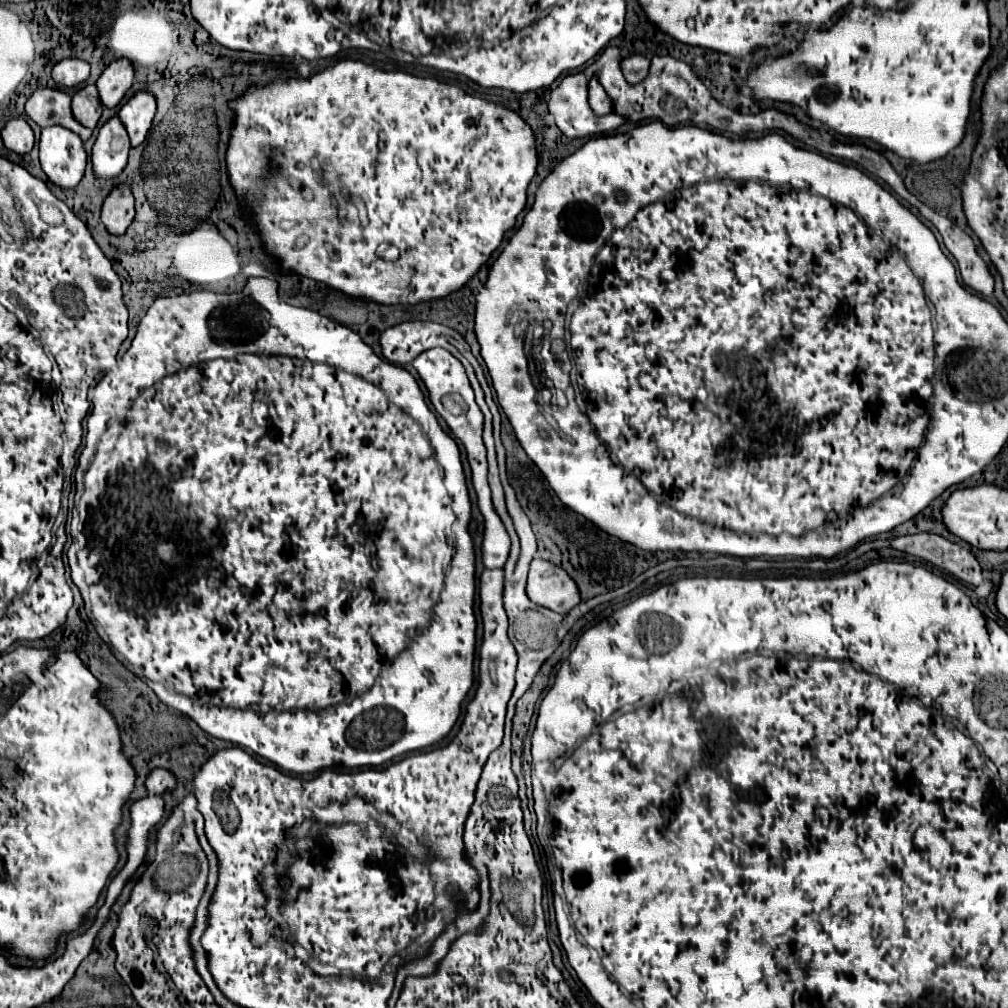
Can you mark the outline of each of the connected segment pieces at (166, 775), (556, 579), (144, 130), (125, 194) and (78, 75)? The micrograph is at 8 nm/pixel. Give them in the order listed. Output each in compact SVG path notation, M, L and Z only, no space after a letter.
M155 769L155 771L149 773L145 785L147 785L149 795L163 795L163 793L175 789L177 779L175 779L175 775L173 775L171 771L167 771L167 769Z
M533 559L527 579L527 595L537 605L553 609L561 615L569 613L581 603L581 593L577 583L565 573L563 567L551 561Z
M137 91L121 107L119 117L121 117L121 121L129 133L133 147L137 147L145 141L155 113L157 113L157 101L155 101L155 95L149 91Z
M117 185L111 189L111 193L103 201L101 219L109 233L121 235L127 231L135 217L135 197L133 191L119 191Z
M67 57L53 67L53 81L63 87L75 87L83 83L87 77L89 77L89 63L75 57Z

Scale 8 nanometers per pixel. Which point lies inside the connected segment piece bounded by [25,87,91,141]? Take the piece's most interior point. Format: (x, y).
(46, 107)

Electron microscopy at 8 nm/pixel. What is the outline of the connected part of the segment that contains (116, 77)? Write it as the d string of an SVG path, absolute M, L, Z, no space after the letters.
M125 57L115 59L109 63L109 67L101 73L97 79L97 89L99 89L99 99L105 107L115 107L121 103L129 87L133 85L135 79L135 69L133 63Z

